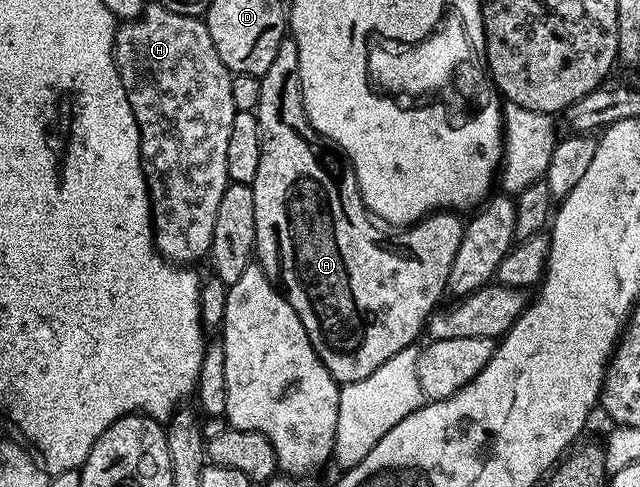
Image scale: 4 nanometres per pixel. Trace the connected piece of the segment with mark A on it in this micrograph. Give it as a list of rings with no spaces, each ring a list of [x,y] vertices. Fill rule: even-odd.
[[[292,38],[279,42],[279,51],[275,53],[275,59],[271,61],[271,66],[259,79],[261,82],[259,102],[255,111],[261,135],[261,153],[259,154],[259,170],[255,170],[255,178],[251,185],[255,198],[255,242],[257,243],[255,260],[270,278],[277,278],[277,275],[281,275],[279,284],[285,297],[291,302],[295,314],[299,314],[299,322],[303,322],[303,330],[307,330],[315,354],[325,363],[329,373],[337,379],[338,385],[344,386],[351,382],[359,382],[363,378],[367,378],[379,366],[383,366],[383,362],[387,362],[387,358],[395,358],[395,354],[399,354],[399,350],[416,345],[418,343],[417,335],[420,332],[422,335],[426,331],[429,315],[442,303],[441,295],[443,297],[446,295],[447,274],[451,274],[451,262],[455,262],[455,253],[459,250],[459,242],[463,242],[466,221],[460,220],[457,217],[460,215],[453,210],[431,212],[416,224],[404,229],[405,240],[389,238],[389,248],[385,248],[385,238],[377,233],[376,226],[378,227],[378,225],[361,197],[361,191],[353,173],[353,165],[345,159],[344,152],[338,150],[325,137],[317,133],[315,126],[311,126],[311,122],[307,118],[299,82],[299,50]]]

